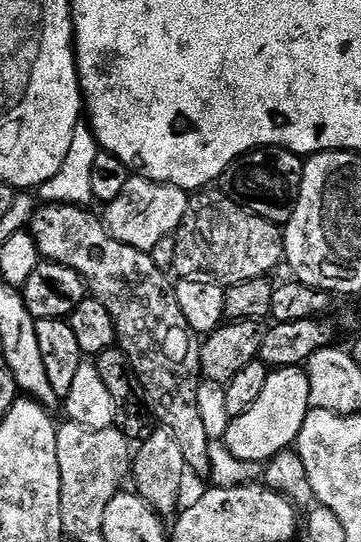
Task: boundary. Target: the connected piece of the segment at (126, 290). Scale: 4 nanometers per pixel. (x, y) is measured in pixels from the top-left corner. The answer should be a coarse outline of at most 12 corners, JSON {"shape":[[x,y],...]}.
{"shape":[[85,206],[29,221],[115,318],[152,419],[210,475],[201,340],[150,253]]}

